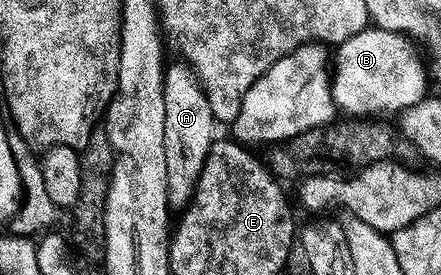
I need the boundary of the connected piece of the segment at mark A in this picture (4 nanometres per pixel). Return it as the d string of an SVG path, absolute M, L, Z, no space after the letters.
M183 62L172 63L165 69L163 102L165 103L165 137L167 200L171 209L187 207L196 191L198 178L216 139L216 119L209 100L200 87L196 73Z

